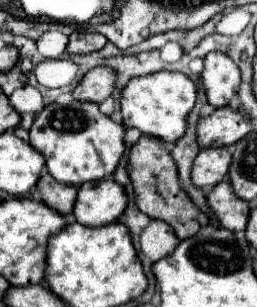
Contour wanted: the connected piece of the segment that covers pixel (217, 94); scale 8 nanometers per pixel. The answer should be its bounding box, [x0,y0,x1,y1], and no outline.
[201,52,239,108]

